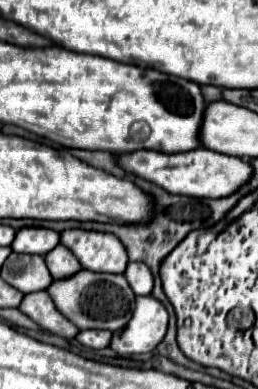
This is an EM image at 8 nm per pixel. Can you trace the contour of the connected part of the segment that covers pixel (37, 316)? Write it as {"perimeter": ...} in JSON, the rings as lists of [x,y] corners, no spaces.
{"perimeter":[[[47,292],[27,294],[25,300],[21,302],[19,310],[25,312],[41,328],[49,330],[51,334],[57,334],[57,336],[67,338],[67,340],[71,340],[79,334],[79,328],[55,308],[55,304]]]}

